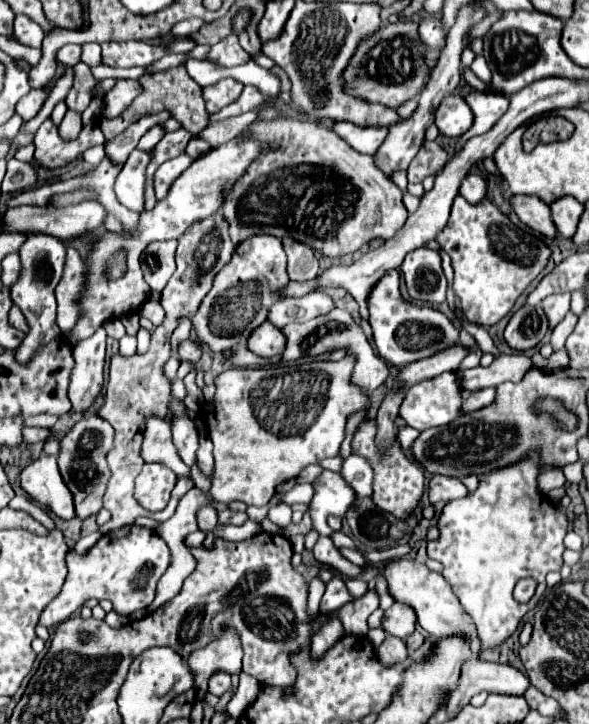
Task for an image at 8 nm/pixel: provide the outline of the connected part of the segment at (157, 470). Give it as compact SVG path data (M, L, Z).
M144 464L142 472L136 478L134 498L151 512L163 510L168 504L172 488L176 486L178 476L164 464Z

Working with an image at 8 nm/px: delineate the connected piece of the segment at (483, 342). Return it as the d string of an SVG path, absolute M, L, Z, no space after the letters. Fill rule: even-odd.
M464 322L464 330L466 330L466 332L470 332L470 334L474 336L474 340L476 340L476 344L478 344L478 348L480 348L480 350L490 352L490 354L494 354L494 356L498 356L498 354L500 354L484 326L476 326L476 324L470 324L470 322Z

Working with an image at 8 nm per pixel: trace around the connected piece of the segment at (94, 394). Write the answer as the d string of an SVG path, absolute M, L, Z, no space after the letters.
M98 328L90 338L80 340L74 346L76 366L70 376L70 402L76 412L82 412L94 404L102 390L102 368L106 350L106 330Z

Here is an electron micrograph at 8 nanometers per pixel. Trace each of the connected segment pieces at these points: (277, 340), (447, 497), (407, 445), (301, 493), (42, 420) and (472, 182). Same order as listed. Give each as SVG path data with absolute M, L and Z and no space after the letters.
M264 322L254 334L248 338L248 348L264 358L280 356L286 348L286 336L282 334L280 328L276 328L270 322Z
M432 476L430 484L428 484L428 494L430 494L430 502L450 502L456 498L466 498L470 494L470 490L464 486L462 480L454 478L454 476Z
M410 426L402 428L402 430L398 432L398 442L400 442L402 450L408 452L408 454L412 454L412 444L414 444L414 438L418 440L418 436L420 436L420 432L414 430L414 428L410 428Z
M296 484L292 490L282 492L282 500L286 504L294 504L294 502L308 504L310 498L312 498L312 486L310 484Z
M39 414L30 417L24 421L25 427L41 427L41 428L52 428L57 422L58 417L49 414Z
M468 174L460 184L460 196L464 196L470 204L482 200L486 196L486 180L480 174Z

